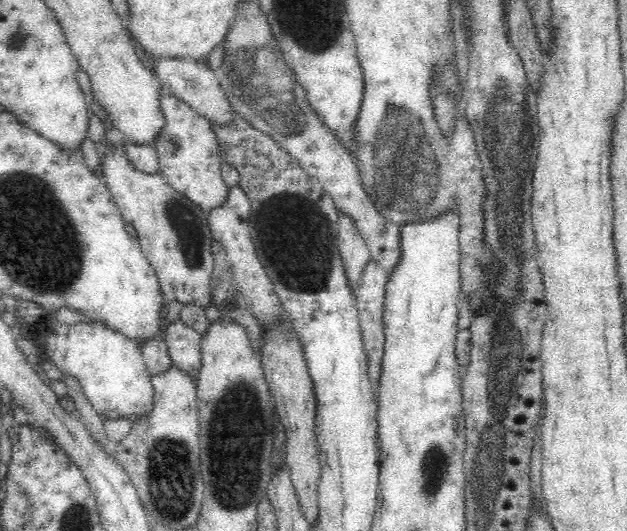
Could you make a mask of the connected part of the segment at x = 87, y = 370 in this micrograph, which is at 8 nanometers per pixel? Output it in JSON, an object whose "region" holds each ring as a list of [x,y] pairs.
{"region":[[[49,318],[45,321],[48,329],[44,333],[46,344],[41,348],[42,353],[59,368],[62,374],[72,374],[78,379],[84,396],[88,398],[88,402],[93,406],[93,411],[96,411],[97,415],[101,415],[104,420],[126,417],[132,423],[144,421],[152,415],[155,403],[152,376],[146,368],[141,348],[136,345],[136,342],[106,326],[92,325],[92,322],[66,324]]]}

